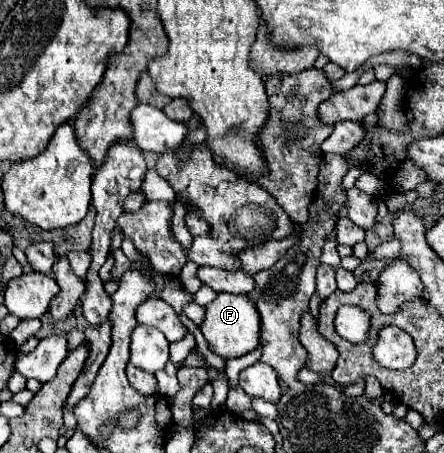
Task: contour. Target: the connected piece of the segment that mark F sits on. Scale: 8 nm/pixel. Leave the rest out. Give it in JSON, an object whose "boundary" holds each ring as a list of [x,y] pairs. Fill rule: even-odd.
{"boundary":[[[218,293],[218,297],[206,305],[206,317],[200,331],[208,339],[210,349],[222,359],[240,357],[260,345],[260,313],[256,313],[256,305],[248,295]]]}

